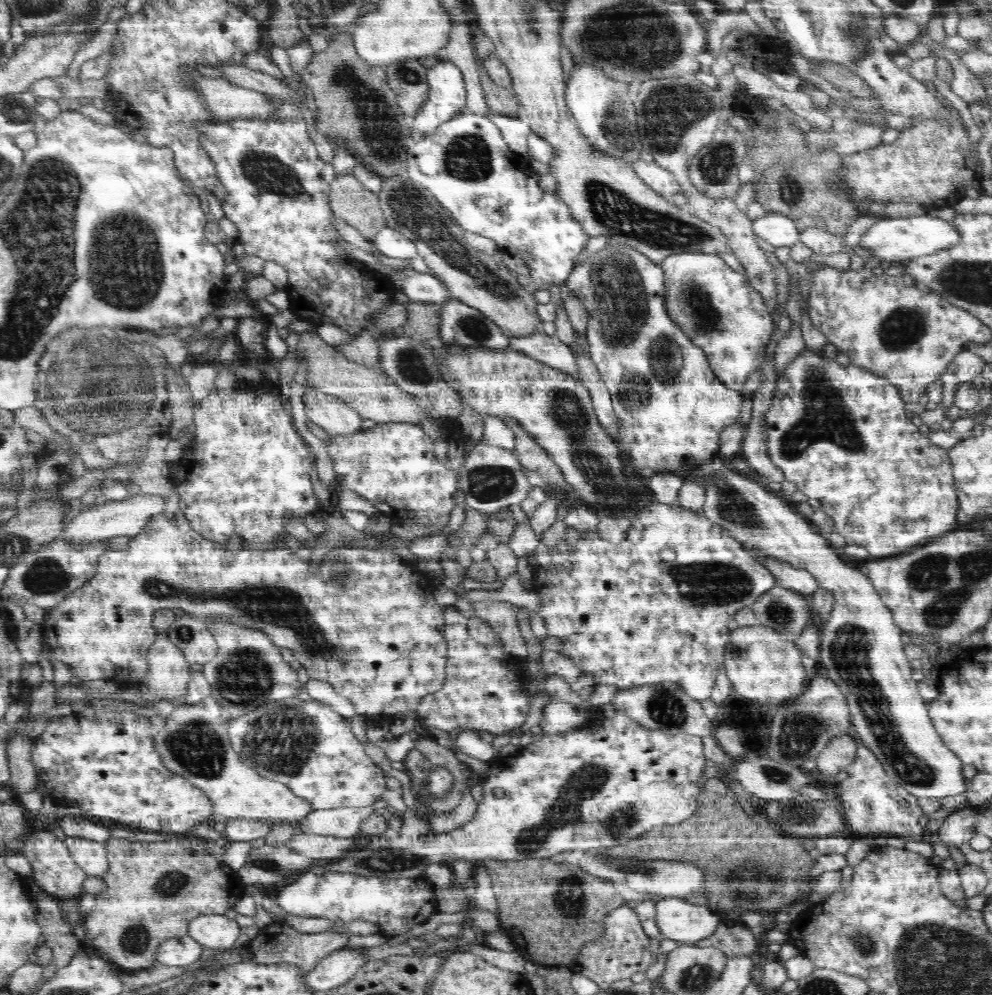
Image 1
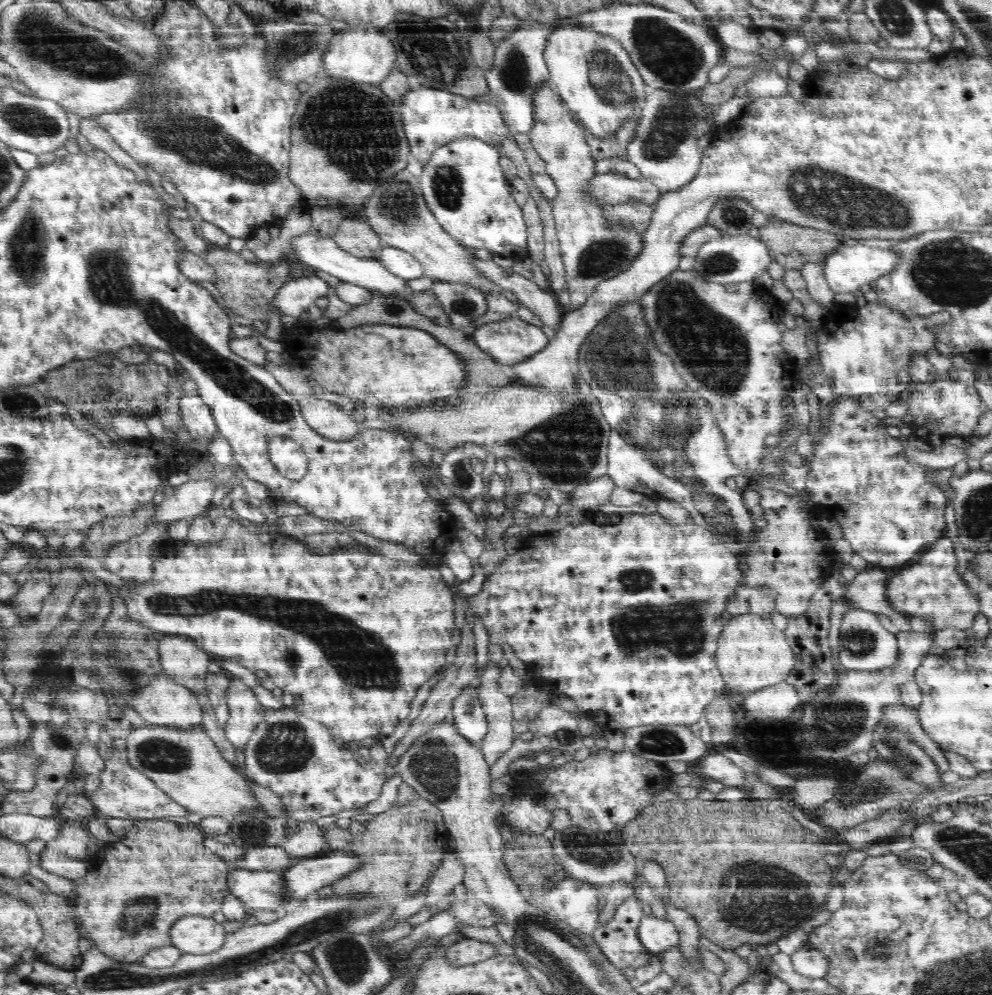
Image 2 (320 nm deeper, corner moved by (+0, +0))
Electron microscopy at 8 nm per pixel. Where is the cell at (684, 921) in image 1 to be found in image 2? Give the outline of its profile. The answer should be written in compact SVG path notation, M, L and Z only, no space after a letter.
M644 915L637 930L640 942L656 954L679 944L679 931L672 921Z

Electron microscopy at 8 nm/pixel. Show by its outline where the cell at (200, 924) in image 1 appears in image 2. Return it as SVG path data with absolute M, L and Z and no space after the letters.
M180 917L169 930L171 945L186 954L208 954L218 950L227 935L224 927L212 917Z

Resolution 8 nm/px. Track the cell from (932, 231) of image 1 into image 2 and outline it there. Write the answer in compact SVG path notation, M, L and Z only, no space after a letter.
M859 243L854 246L841 244L835 252L830 253L823 261L823 273L830 290L834 294L853 293L863 284L873 284L882 275L895 270L897 260L902 258L895 247L882 249L880 247L866 247Z

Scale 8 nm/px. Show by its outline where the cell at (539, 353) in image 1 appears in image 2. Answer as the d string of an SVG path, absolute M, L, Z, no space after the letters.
M515 315L480 325L470 335L480 350L509 369L544 350L551 339L542 327L528 324Z

